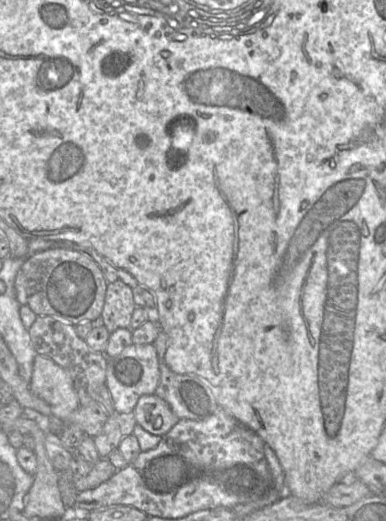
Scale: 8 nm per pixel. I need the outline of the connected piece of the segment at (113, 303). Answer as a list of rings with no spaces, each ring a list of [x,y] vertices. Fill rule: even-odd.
[[[121,280],[109,283],[100,323],[111,333],[117,329],[130,328],[132,313],[136,308],[133,289]]]

